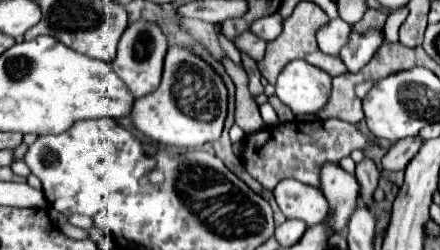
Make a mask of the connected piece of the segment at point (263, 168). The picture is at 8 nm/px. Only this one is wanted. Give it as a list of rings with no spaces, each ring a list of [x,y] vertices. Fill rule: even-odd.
[[[339,118],[313,122],[293,120],[279,126],[265,126],[259,132],[247,134],[243,140],[241,162],[245,170],[267,190],[273,190],[285,178],[295,178],[303,184],[321,188],[321,168],[325,164],[339,164],[339,160],[351,156],[353,150],[365,152],[373,144],[375,142],[371,136],[359,132],[357,126]]]

